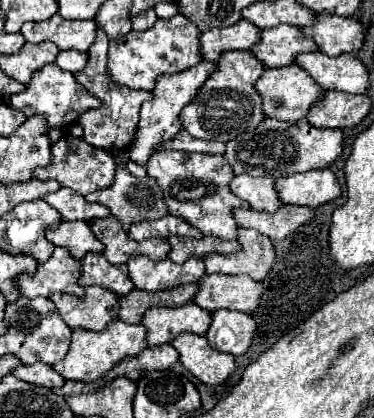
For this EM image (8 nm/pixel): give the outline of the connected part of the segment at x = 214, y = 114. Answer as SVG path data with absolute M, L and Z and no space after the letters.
M229 51L221 53L217 69L205 85L197 91L197 97L181 111L181 125L197 139L213 141L231 141L241 133L253 131L263 119L261 97L255 91L255 81L263 73L263 63L259 63L251 51Z

